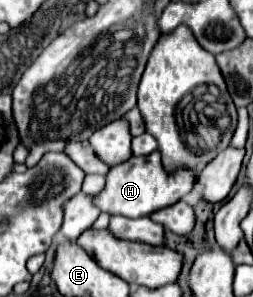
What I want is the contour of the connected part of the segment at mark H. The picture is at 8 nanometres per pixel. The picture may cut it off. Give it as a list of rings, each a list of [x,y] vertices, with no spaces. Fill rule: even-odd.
[[[154,151],[146,157],[130,157],[128,161],[112,167],[106,175],[106,185],[104,189],[94,195],[94,207],[98,207],[104,213],[110,215],[124,215],[124,217],[144,217],[150,215],[158,209],[170,207],[178,203],[186,193],[192,191],[196,181],[196,173],[188,169],[180,169],[178,173],[170,175],[164,171],[160,153]]]

